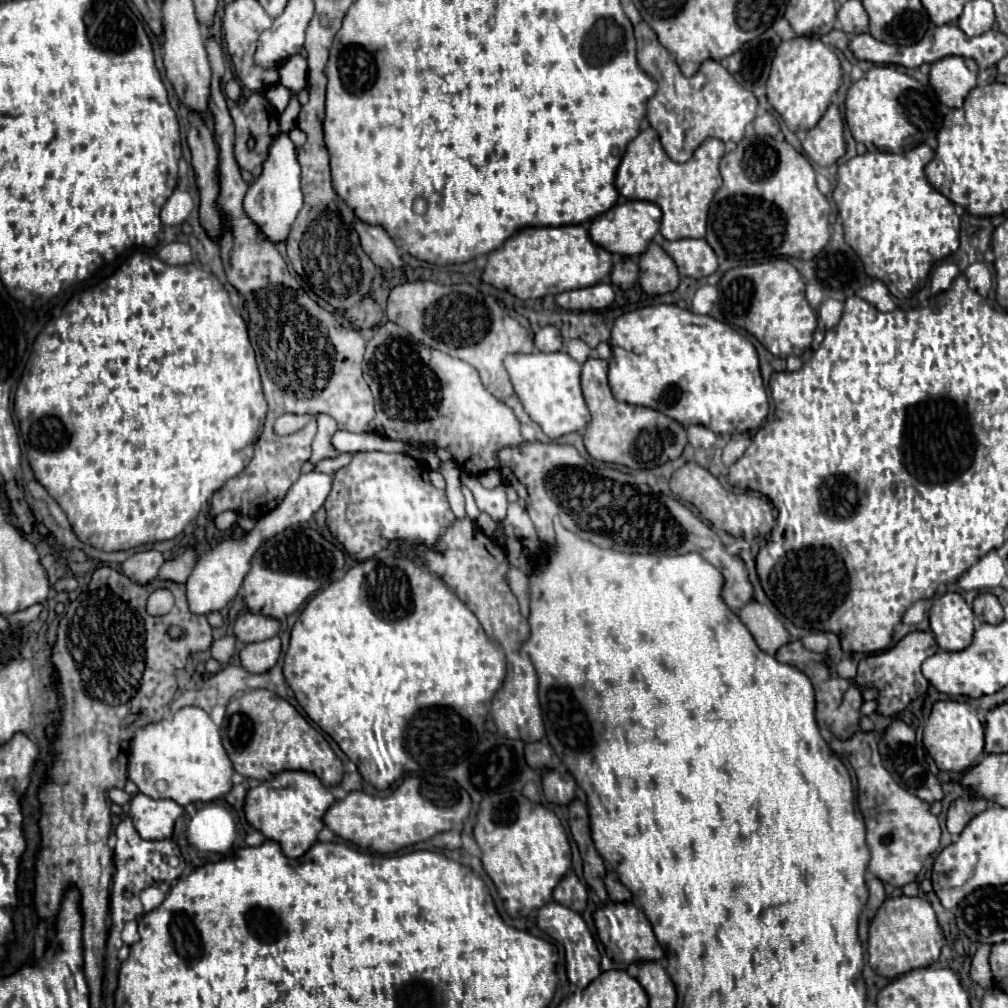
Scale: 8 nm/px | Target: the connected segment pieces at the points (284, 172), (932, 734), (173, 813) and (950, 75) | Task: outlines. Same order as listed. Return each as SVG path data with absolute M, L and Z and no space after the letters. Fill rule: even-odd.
M280 133L270 147L270 155L264 163L262 175L246 191L244 213L252 223L256 223L256 227L260 229L260 233L264 233L264 237L268 237L268 241L280 243L288 239L290 227L300 207L302 207L302 191L300 191L300 165L296 159L296 147L292 145L286 133Z
M950 699L936 701L928 717L928 723L924 727L924 747L928 749L928 753L932 755L940 771L962 773L972 765L976 765L982 757L984 725L970 705L950 701Z
M136 793L130 801L130 817L146 841L172 837L174 823L182 811L184 809L172 799L152 799L144 793Z
M944 57L932 63L930 85L934 87L940 103L946 107L960 107L970 89L976 87L978 67L974 59L964 57Z

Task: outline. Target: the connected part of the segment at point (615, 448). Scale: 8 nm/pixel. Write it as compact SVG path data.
M590 357L582 367L582 393L592 413L592 421L586 427L584 435L584 445L588 453L598 461L618 463L630 469L652 469L664 465L670 459L680 457L688 443L686 429L678 421L666 417L660 411L616 401L608 387L606 373L608 361L604 359Z

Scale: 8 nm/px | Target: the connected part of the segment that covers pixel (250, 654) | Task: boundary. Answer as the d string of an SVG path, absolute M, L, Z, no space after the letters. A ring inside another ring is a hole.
M272 637L260 643L250 643L240 651L242 667L252 675L260 675L272 669L278 657L280 657L280 637Z

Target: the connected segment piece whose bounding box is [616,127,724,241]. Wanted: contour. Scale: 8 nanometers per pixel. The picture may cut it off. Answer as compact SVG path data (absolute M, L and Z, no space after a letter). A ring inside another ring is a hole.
M648 127L640 131L636 139L628 143L626 155L616 173L616 187L620 195L626 199L648 199L662 209L662 225L660 233L668 241L694 237L700 239L706 235L706 221L708 221L708 207L722 185L720 179L720 159L724 157L724 143L720 139L706 139L694 153L694 157L686 163L672 161L658 139L658 133Z

